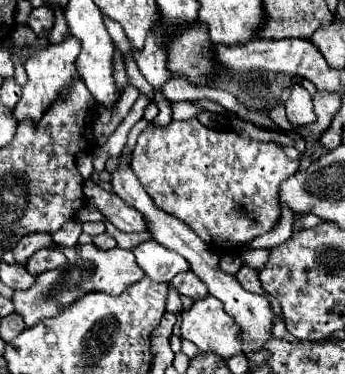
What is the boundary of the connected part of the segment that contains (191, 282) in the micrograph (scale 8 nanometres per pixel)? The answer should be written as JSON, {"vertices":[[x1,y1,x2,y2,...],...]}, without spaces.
{"vertices":[[187,271,187,273,179,273,177,277,173,277,171,285,177,287,177,291,185,297,191,297,193,301,197,299,205,299,209,295,209,291,205,289,205,283,199,281,199,277,193,273,193,271]]}

